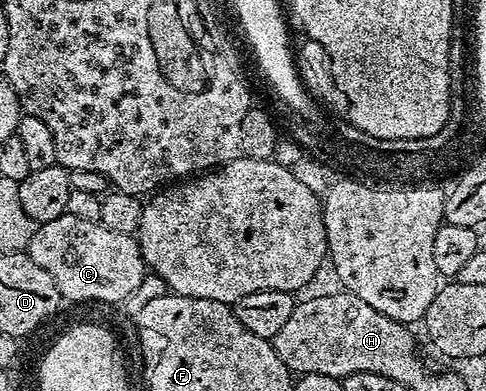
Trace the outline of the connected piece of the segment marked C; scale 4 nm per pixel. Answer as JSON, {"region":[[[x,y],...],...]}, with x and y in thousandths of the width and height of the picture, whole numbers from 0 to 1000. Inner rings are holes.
{"region":[[[140,542],[123,560],[107,560],[99,570],[78,575],[62,614],[58,645],[68,668],[82,673],[82,683],[91,683],[91,693],[107,703],[121,752],[144,770],[257,772],[259,760],[272,754],[280,734],[288,734],[305,696],[282,604],[230,591],[214,581],[208,565],[181,570],[173,560],[156,560]]]}

